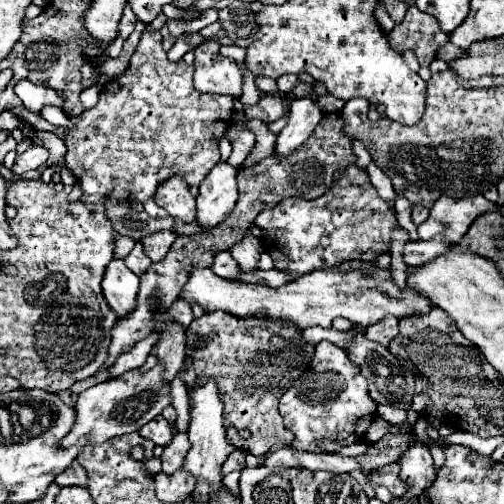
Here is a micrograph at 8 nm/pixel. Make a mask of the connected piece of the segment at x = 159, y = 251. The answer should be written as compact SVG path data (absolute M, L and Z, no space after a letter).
M158 231L158 233L152 233L148 237L142 239L142 245L144 245L144 253L154 261L162 261L170 249L170 245L174 243L176 239L176 233L174 231Z

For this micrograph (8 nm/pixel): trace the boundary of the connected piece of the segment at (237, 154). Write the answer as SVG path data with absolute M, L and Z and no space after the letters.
M228 129L226 133L232 139L232 155L228 157L228 163L232 163L234 167L240 167L244 163L244 159L248 157L248 153L252 151L254 143L256 143L256 135L248 129L238 131L238 129Z

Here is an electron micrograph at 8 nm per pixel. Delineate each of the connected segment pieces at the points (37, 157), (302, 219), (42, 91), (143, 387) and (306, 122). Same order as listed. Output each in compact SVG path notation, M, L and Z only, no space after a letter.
M32 145L26 153L22 153L22 155L16 157L16 161L12 165L12 171L18 173L18 175L22 175L22 173L26 173L30 169L38 169L46 161L48 161L48 149L42 147L42 145Z
M350 163L346 169L334 173L334 185L322 197L312 201L280 201L264 209L256 217L256 225L262 229L264 249L274 257L274 267L300 277L314 269L334 267L342 261L354 261L356 257L360 259L362 253L380 255L390 251L390 233L398 227L398 219L390 203L384 201L370 183L366 169Z
M20 79L14 85L14 93L22 99L26 109L32 113L40 113L46 105L54 105L60 109L64 107L64 97L56 89L46 87L46 85L36 85L28 79Z
M158 361L158 365L152 367L144 375L140 373L140 369L132 369L116 379L108 379L104 383L98 383L90 389L82 391L76 401L78 417L76 417L74 429L68 433L66 439L62 439L62 447L74 445L84 435L90 439L90 445L92 443L98 445L114 435L138 431L142 425L152 421L154 417L158 417L172 403L170 383L166 383L162 377L164 369L166 367L162 365L162 361Z
M312 97L294 99L290 105L290 119L286 127L278 133L274 155L286 157L296 149L300 149L308 141L310 133L314 131L320 119L322 119L322 111L318 109Z

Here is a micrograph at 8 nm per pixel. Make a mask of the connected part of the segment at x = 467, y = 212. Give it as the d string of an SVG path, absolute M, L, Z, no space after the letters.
M484 195L462 199L440 197L432 205L428 219L422 225L418 225L418 237L420 239L444 237L452 245L456 245L466 235L472 221L490 209L496 209L496 205L488 201Z

